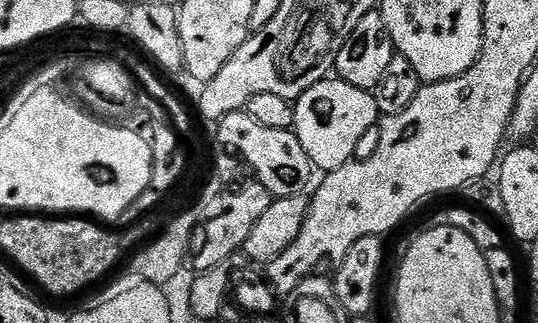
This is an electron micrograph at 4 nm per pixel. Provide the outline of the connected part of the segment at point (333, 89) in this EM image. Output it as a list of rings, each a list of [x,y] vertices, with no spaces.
[[[328,79],[318,81],[294,102],[295,127],[305,155],[309,155],[316,170],[330,171],[347,164],[356,156],[355,148],[363,141],[367,132],[376,128],[381,114],[374,96],[368,90],[353,87],[347,81]]]

